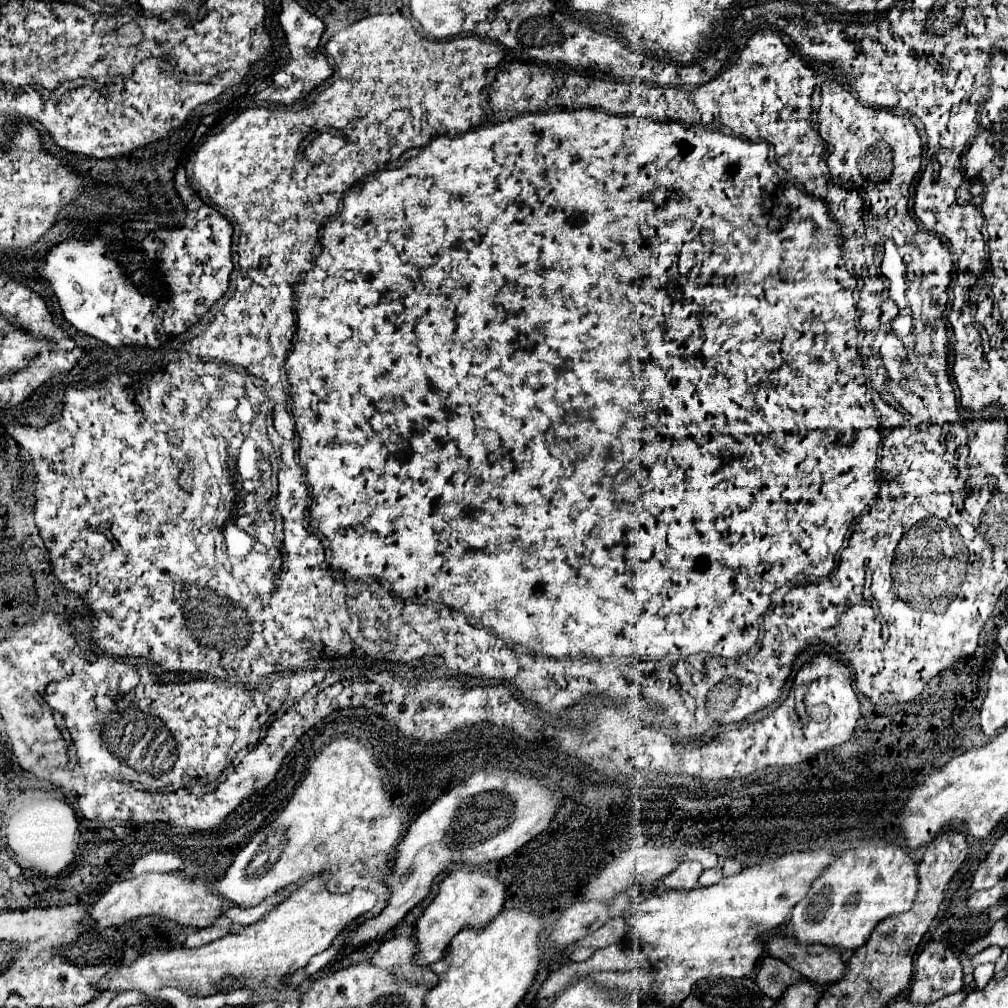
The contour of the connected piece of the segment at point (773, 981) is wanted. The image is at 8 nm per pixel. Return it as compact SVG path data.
M764 957L754 981L766 997L778 999L794 979L802 979L802 975L776 957Z

